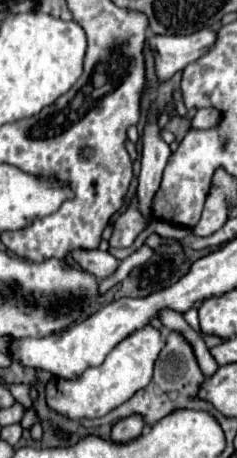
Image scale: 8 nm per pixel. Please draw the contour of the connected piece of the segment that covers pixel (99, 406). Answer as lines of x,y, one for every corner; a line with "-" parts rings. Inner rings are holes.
145,326
141,330
135,330
125,340
121,340
105,358
105,362
97,368
87,368
81,378
77,380
63,380
53,378
45,386
45,398
49,408
53,408
59,414
65,414
71,420
81,418
99,418
111,412
113,408
127,402
137,390
147,386
151,382
153,364
159,356
159,350
163,350
163,336
153,326

